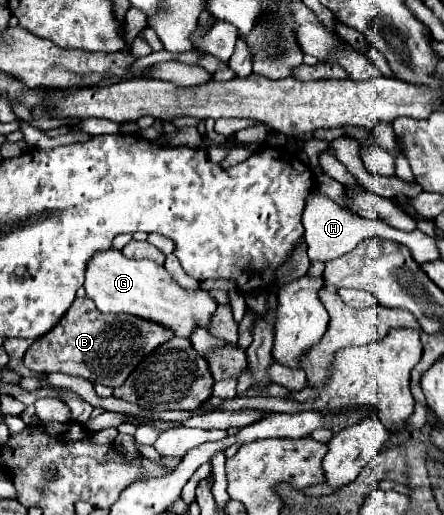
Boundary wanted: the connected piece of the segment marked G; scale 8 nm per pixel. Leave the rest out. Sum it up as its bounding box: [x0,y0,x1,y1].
[84,249,218,339]

